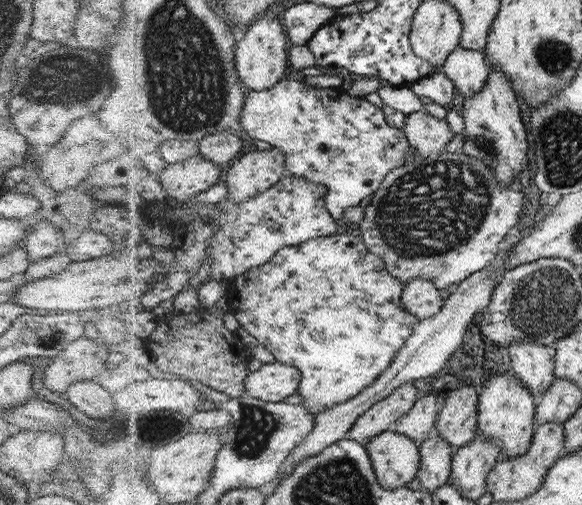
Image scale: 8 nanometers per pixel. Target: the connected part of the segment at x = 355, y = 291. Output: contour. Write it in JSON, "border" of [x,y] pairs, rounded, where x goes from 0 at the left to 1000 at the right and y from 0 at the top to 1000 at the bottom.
{"border":[[[600,459],[589,463],[576,461],[562,469],[550,469],[531,475],[512,487],[493,487],[466,515],[464,521],[454,527],[431,531],[424,541],[405,549],[393,570],[393,580],[388,586],[388,606],[405,626],[414,646],[428,655],[438,669],[445,671],[447,681],[455,683],[474,705],[476,713],[486,719],[495,719],[502,725],[510,725],[521,737],[521,754],[514,772],[521,802],[533,808],[543,824],[560,816],[564,808],[574,808],[588,796],[598,796],[612,784],[619,784],[622,774],[646,756],[646,749],[653,745],[679,713],[680,699],[699,677],[699,669],[710,659],[710,650],[720,642],[720,630],[708,620],[703,620],[689,600],[692,572],[698,560],[687,558],[667,533],[663,521],[636,495],[627,471],[622,463],[610,467]]]}

